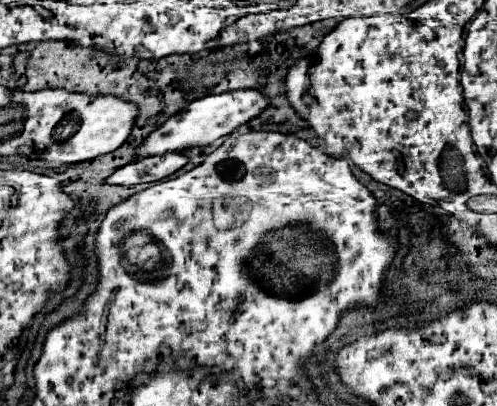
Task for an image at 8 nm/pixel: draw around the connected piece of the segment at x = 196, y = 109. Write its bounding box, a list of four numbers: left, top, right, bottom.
[138,89,270,157]

